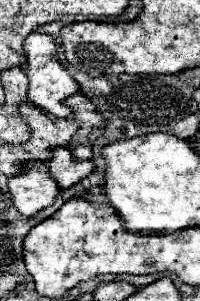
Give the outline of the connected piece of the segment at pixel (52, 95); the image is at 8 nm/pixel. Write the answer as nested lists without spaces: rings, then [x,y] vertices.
[[[42,33],[28,35],[28,39],[24,39],[24,55],[26,55],[24,69],[26,69],[26,77],[28,77],[28,93],[26,93],[28,101],[54,117],[68,117],[72,111],[62,103],[66,97],[74,95],[78,91],[78,87],[76,87],[76,81],[58,63],[54,39],[50,35],[42,35]]]

